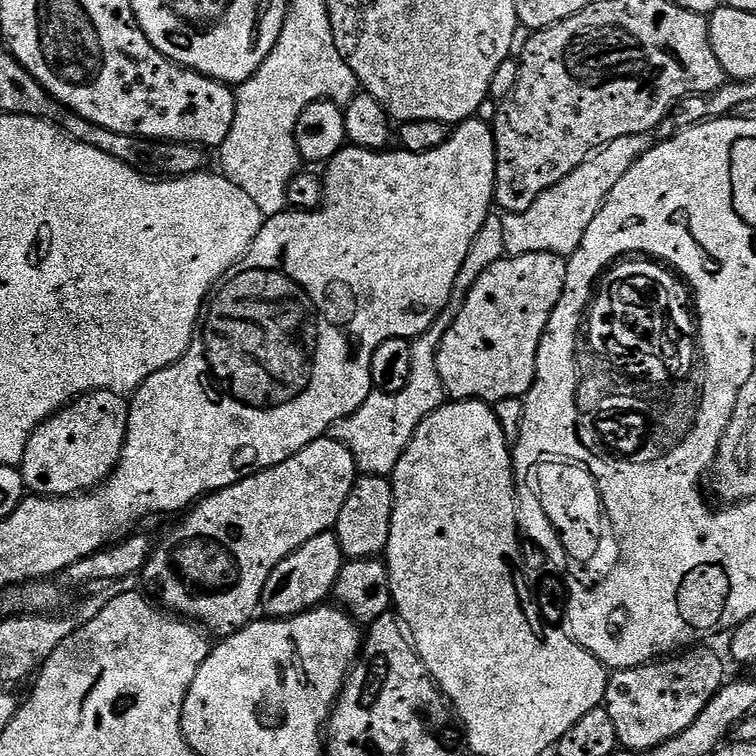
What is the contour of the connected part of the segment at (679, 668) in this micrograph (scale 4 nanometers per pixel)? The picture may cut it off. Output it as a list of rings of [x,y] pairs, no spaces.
[[[693,646],[637,668],[622,668],[608,677],[604,704],[618,730],[621,749],[643,754],[682,734],[702,714],[704,707],[725,683],[724,664],[708,646]]]

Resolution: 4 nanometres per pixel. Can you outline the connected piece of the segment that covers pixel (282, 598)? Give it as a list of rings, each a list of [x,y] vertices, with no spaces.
[[[335,531],[318,534],[318,538],[310,538],[294,554],[290,554],[266,578],[266,586],[262,590],[259,611],[269,620],[285,620],[312,608],[319,608],[325,603],[324,599],[332,596],[332,587],[336,585],[338,574],[346,563],[346,557]]]

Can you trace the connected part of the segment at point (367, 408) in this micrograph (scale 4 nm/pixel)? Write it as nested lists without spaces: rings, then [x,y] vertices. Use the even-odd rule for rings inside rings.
[[[493,210],[488,213],[486,222],[482,222],[482,230],[478,230],[478,235],[474,238],[474,243],[470,246],[470,254],[466,254],[466,262],[462,262],[462,270],[458,274],[458,278],[454,282],[454,290],[452,291],[452,300],[446,306],[446,310],[435,320],[430,326],[430,330],[426,330],[423,334],[415,337],[411,341],[412,345],[412,369],[410,370],[410,382],[406,382],[406,386],[397,392],[377,392],[372,391],[366,398],[366,402],[362,402],[360,409],[354,414],[350,414],[345,420],[339,420],[331,430],[331,439],[342,442],[350,450],[350,454],[354,454],[356,459],[356,467],[365,476],[387,476],[391,477],[392,471],[398,466],[398,458],[402,458],[402,454],[406,450],[406,446],[414,438],[414,434],[418,430],[418,426],[431,412],[437,412],[438,409],[446,402],[446,393],[444,383],[438,374],[438,362],[436,355],[440,349],[442,338],[446,334],[446,330],[450,330],[450,326],[454,322],[454,318],[460,313],[460,307],[464,305],[464,300],[468,296],[468,291],[474,286],[474,282],[478,282],[478,278],[482,274],[486,274],[486,270],[490,270],[490,266],[494,266],[494,262],[505,259],[506,256],[506,230],[504,229],[504,216],[499,211]]]

